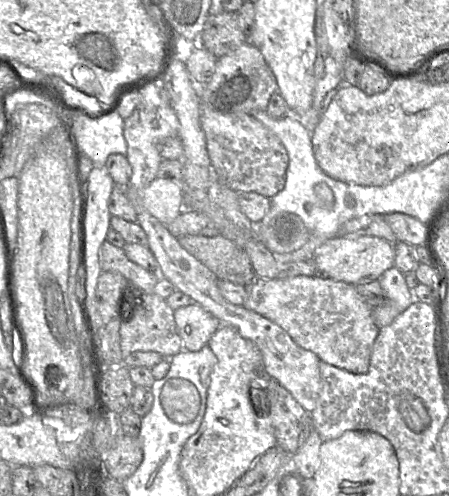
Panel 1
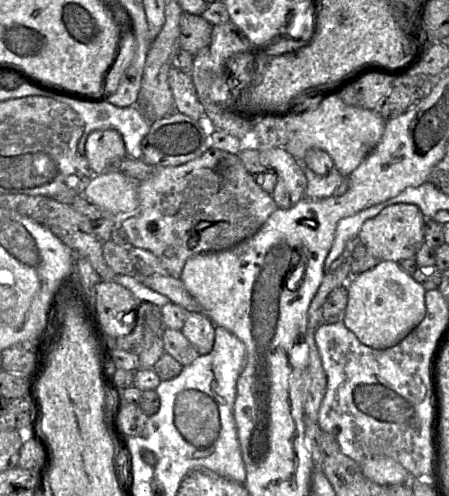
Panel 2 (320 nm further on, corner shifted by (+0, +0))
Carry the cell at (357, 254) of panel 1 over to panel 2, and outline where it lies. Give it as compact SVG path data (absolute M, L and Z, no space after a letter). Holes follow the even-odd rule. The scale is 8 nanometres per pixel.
M397 203L385 207L378 215L366 220L357 238L378 260L400 262L415 257L424 242L426 218L415 204Z

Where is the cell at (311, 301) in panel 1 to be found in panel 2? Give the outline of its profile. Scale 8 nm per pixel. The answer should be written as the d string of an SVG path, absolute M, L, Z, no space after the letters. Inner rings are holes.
M188 312L181 331L200 355L206 355L212 351L215 325L205 313Z

